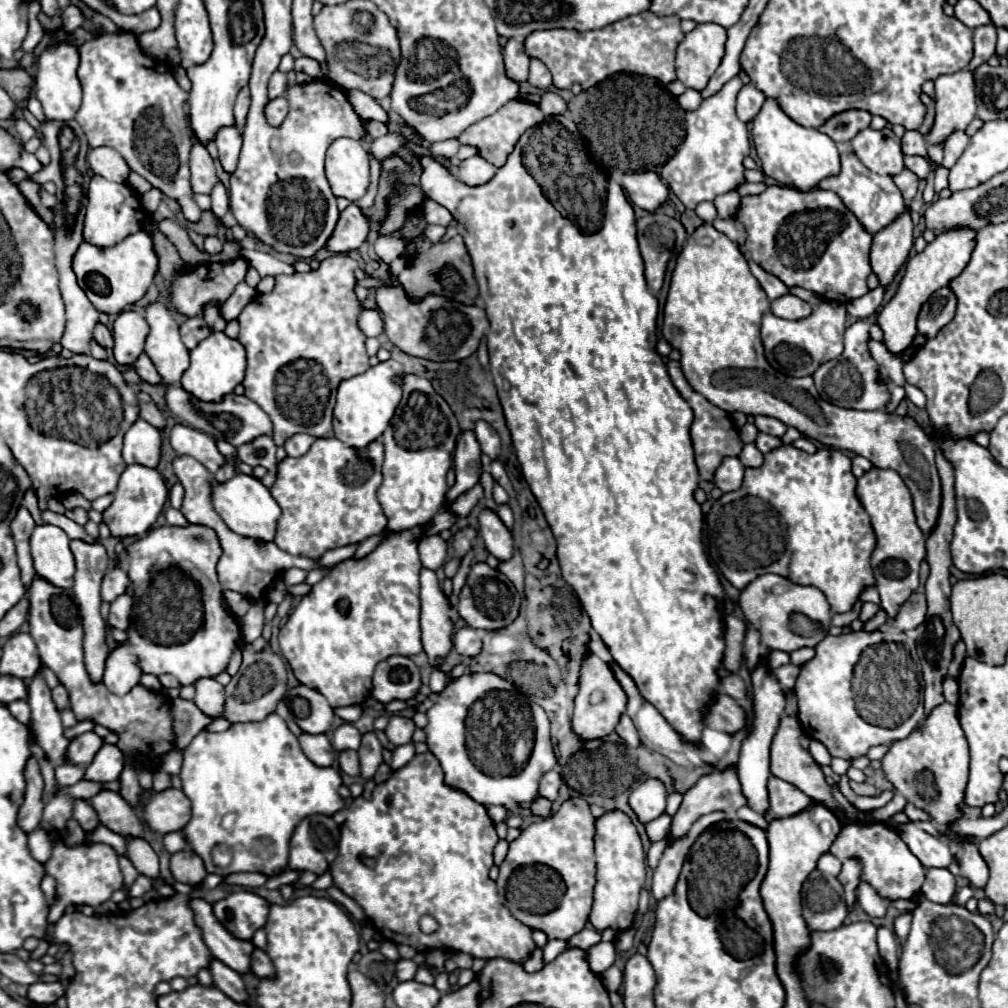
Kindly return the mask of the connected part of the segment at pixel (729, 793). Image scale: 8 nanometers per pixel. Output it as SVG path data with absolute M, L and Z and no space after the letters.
M730 767L730 769L714 769L712 773L704 775L682 799L680 803L680 809L678 813L672 817L672 823L670 823L670 835L668 835L668 843L676 841L676 839L682 839L692 823L700 817L700 815L706 815L706 813L712 813L712 811L724 811L724 813L734 813L738 811L740 807L746 805L746 799L744 799L744 793L740 789L740 781L738 781L738 775L736 775L736 769Z

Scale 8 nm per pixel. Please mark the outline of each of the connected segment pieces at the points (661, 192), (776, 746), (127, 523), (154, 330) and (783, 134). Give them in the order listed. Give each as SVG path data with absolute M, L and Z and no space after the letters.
M652 171L624 173L620 185L628 193L630 203L644 211L656 211L668 199L668 185Z
M788 717L788 719L780 721L778 733L774 735L774 741L772 741L772 747L770 747L770 773L774 777L780 777L782 781L792 783L800 791L804 791L814 803L820 803L820 805L828 807L836 815L844 815L846 821L854 821L854 817L848 815L846 809L832 797L832 785L826 781L826 777L824 777L820 765L814 761L814 757L800 745L800 735L802 735L802 729L800 729L800 723L798 723L796 717Z
M136 463L128 465L118 481L118 489L114 493L112 505L104 511L104 523L108 525L114 537L140 537L158 519L166 503L166 497L168 497L168 487L156 469L148 469Z
M156 301L146 305L146 321L150 325L144 349L146 355L166 383L178 383L190 363L188 349L180 341L178 323L166 305Z
M776 99L764 101L760 113L752 121L752 135L764 175L776 179L786 187L794 187L798 191L810 191L822 179L840 173L840 155L836 143L818 129L808 129L792 121L782 111L780 103L776 103Z

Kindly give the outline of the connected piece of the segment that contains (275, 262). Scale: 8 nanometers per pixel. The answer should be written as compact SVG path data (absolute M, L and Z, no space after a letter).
M242 249L242 251L240 251L240 257L242 257L242 259L248 259L248 265L252 265L252 267L260 273L260 277L264 277L264 275L274 275L274 277L276 277L276 275L280 275L280 273L286 273L286 275L294 273L292 265L280 261L278 257L274 257L272 253L266 253L266 251Z

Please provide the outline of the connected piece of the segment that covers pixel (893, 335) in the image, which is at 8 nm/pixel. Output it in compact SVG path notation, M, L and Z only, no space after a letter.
M950 229L940 233L932 243L926 245L926 249L906 263L906 273L900 281L900 287L896 295L890 299L890 303L878 313L878 325L884 331L884 343L888 349L896 355L900 355L906 347L912 345L916 331L916 317L920 307L926 303L926 299L938 291L940 287L946 287L950 279L962 273L962 269L968 265L972 249L974 249L974 231L972 229Z

